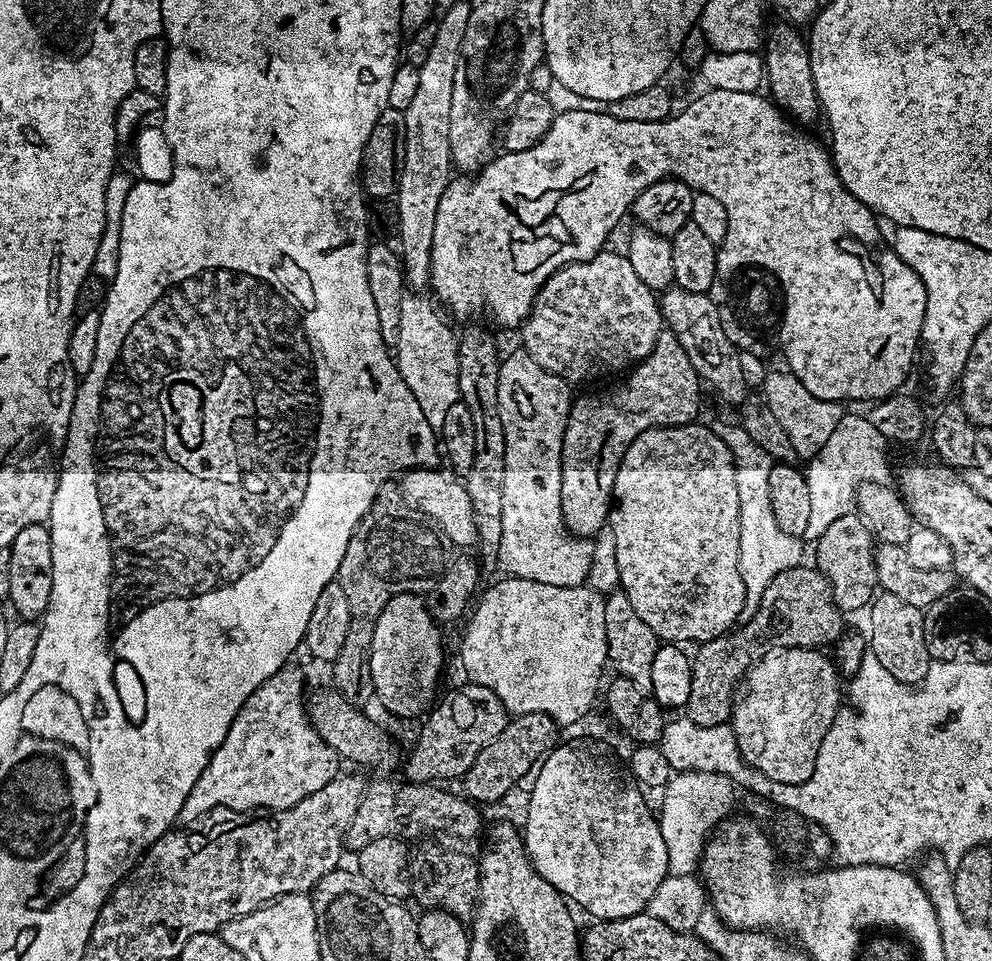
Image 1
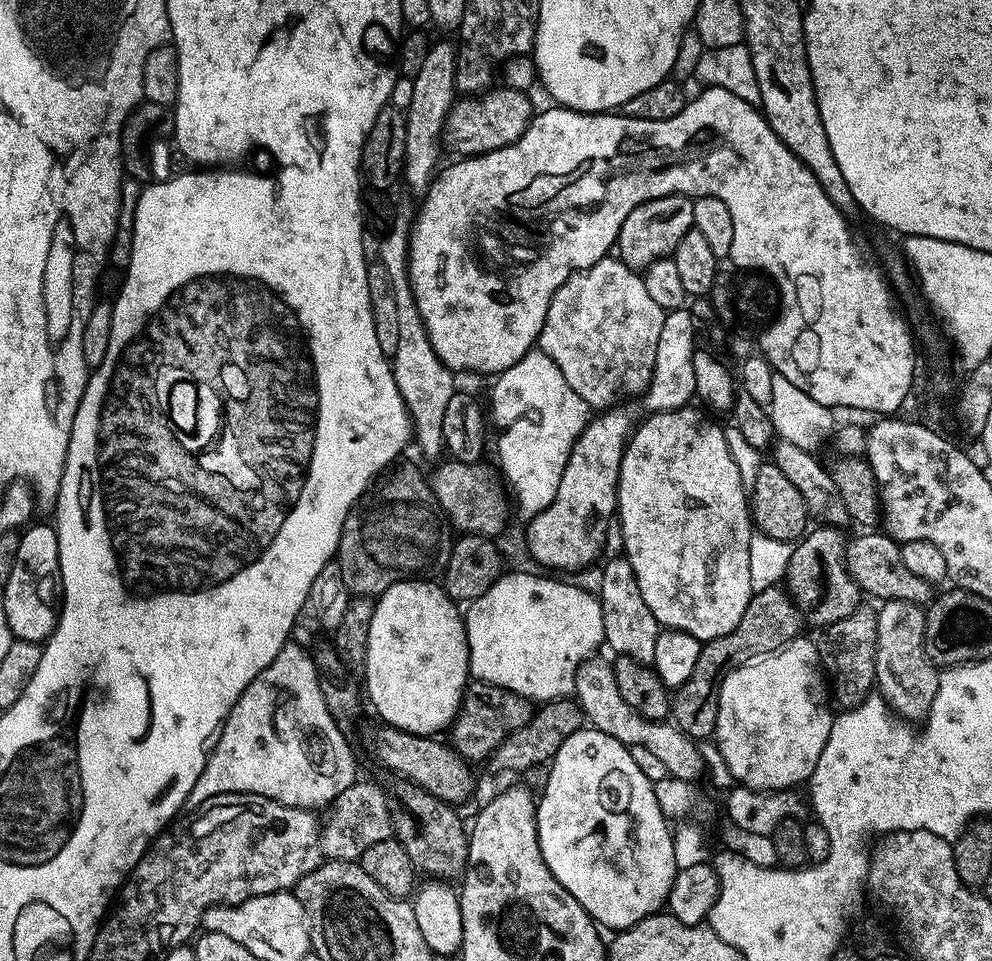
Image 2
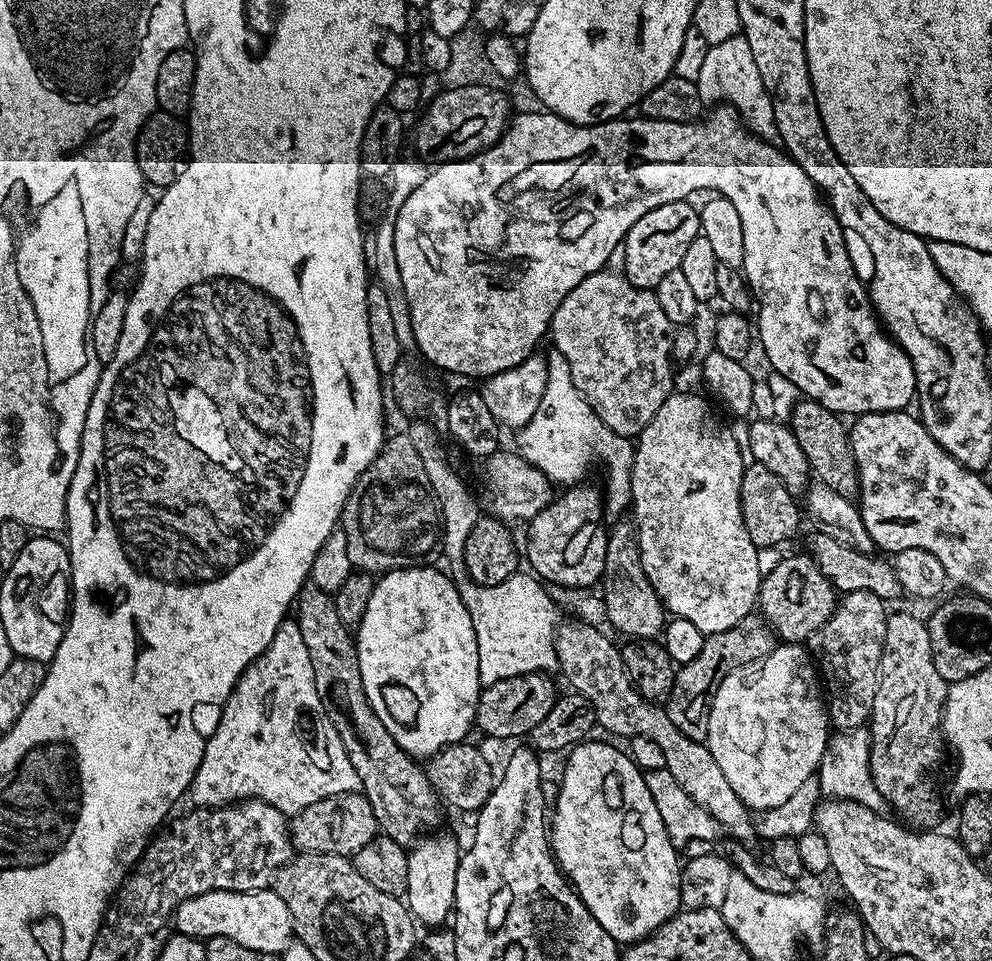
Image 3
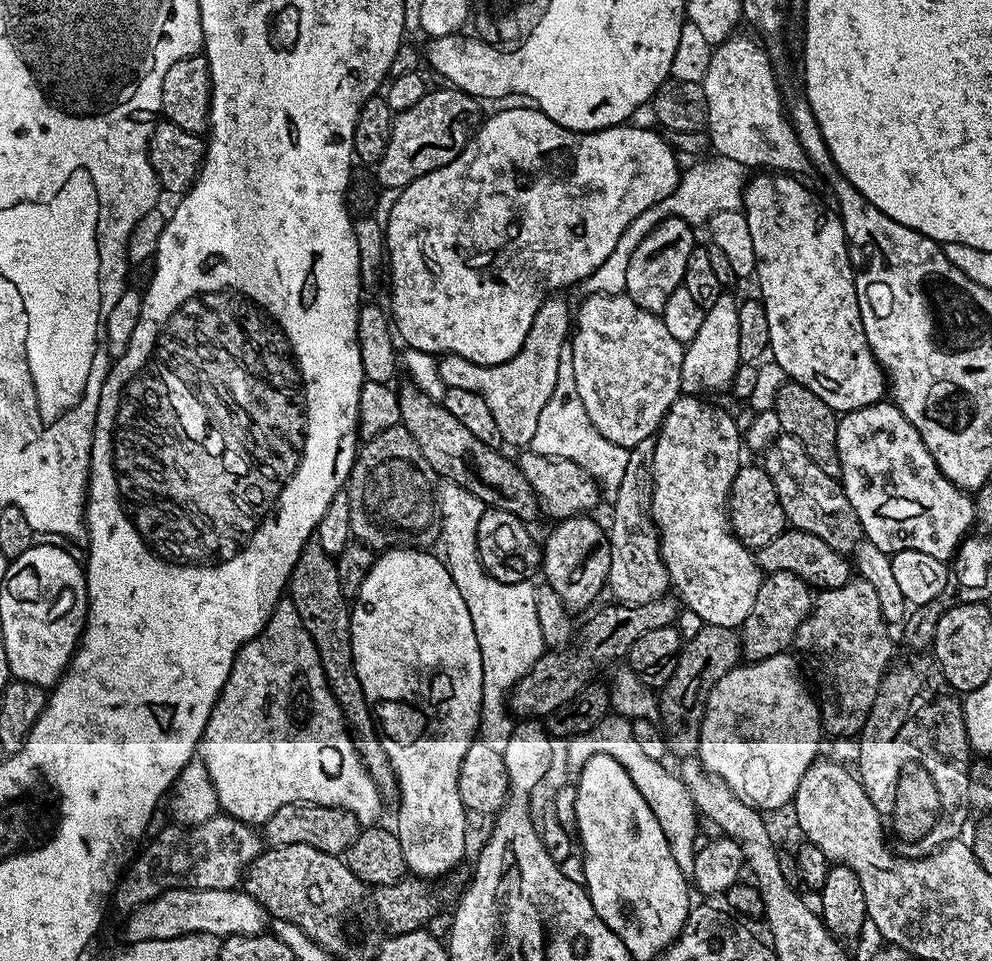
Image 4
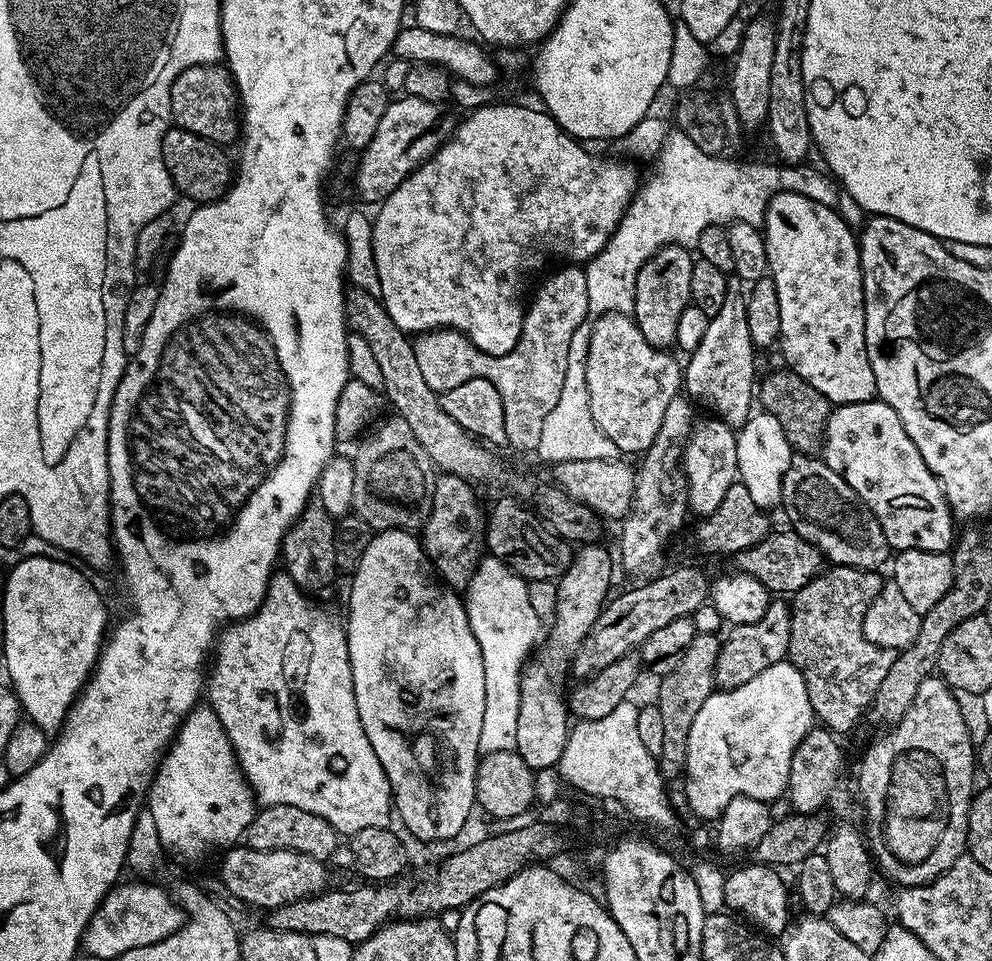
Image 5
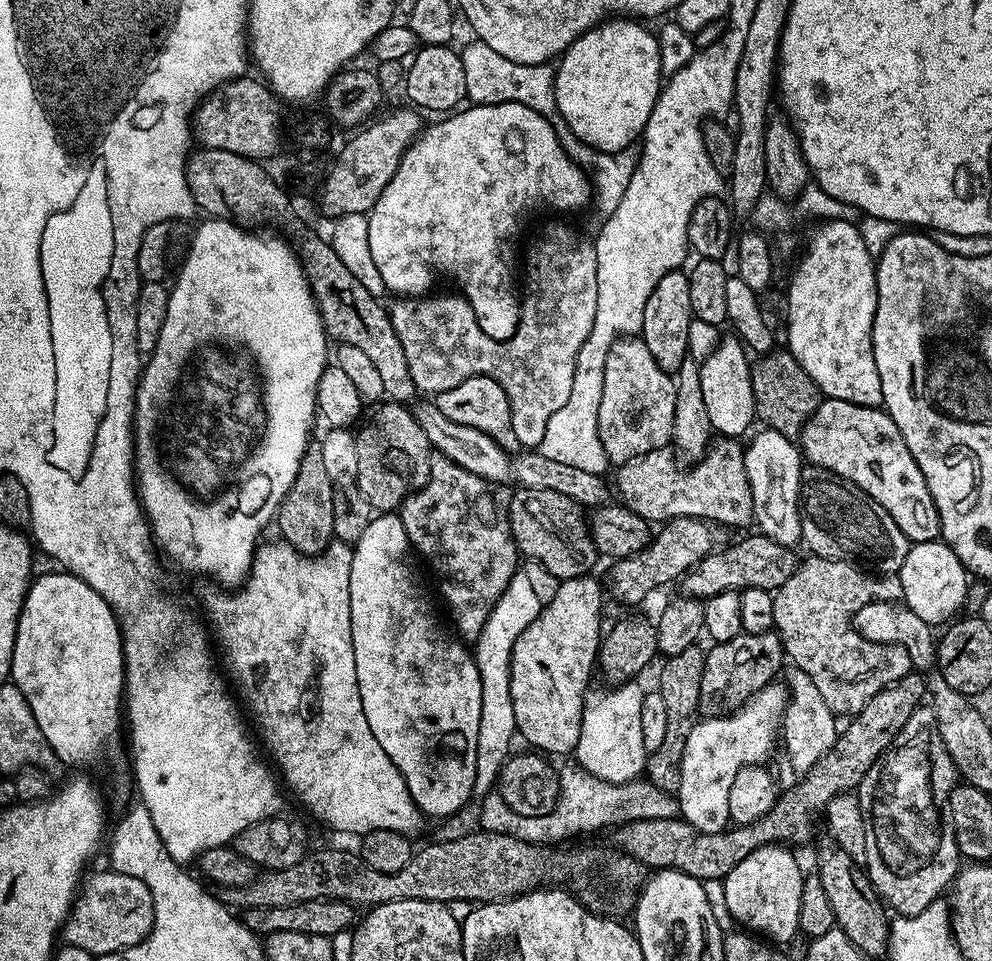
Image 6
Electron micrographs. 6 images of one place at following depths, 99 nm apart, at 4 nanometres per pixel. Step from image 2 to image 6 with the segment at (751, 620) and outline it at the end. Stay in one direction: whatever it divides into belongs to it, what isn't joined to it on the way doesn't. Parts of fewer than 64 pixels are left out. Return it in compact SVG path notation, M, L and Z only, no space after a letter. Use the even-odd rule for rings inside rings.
M699 646L682 650L682 654L674 654L664 661L662 682L658 690L662 694L662 702L666 706L666 734L662 738L662 746L648 753L646 778L658 790L679 793L682 782L682 754L686 750L686 738L690 738L690 730L698 722L700 711L700 683L706 652Z

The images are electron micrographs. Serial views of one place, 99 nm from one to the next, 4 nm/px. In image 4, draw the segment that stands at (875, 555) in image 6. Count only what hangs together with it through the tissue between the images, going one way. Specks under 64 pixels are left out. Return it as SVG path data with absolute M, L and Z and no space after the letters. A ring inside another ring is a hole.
M778 435L768 444L762 457L762 466L766 474L770 474L774 490L778 490L778 502L782 502L782 510L789 525L806 534L814 534L814 538L822 538L822 542L826 542L826 546L834 546L834 550L845 554L855 553L857 546L865 539L865 534L839 479L814 466L802 442L793 436Z

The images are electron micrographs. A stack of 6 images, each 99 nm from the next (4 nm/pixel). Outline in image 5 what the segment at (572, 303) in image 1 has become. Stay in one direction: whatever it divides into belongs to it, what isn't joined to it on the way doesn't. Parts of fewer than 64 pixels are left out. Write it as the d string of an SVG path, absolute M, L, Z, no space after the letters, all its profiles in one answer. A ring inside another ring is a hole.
M605 311L606 314L586 336L588 357L586 358L586 390L590 390L590 414L594 414L594 422L602 430L610 442L621 453L636 452L642 454L654 442L658 434L658 426L662 426L662 418L666 414L666 406L675 398L682 388L682 364L671 355L671 351L655 348L646 338L642 338L642 330L638 330L635 319L622 312Z

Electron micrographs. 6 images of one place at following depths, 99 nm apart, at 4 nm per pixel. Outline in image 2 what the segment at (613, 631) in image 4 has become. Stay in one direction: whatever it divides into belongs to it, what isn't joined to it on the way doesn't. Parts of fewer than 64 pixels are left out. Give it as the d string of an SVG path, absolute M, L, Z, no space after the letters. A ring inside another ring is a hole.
M483 682L469 683L464 689L464 697L460 709L456 711L456 718L450 725L450 743L462 759L475 762L491 757L499 744L514 730L526 726L530 722L534 711L534 704L529 697L519 696L505 688Z

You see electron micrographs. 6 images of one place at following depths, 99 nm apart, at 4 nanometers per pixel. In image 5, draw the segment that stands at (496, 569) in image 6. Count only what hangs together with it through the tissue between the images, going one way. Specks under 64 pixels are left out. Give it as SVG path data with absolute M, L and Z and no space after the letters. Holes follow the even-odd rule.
M447 474L437 475L432 486L432 509L422 529L424 553L432 561L439 579L453 590L467 589L476 565L482 559L480 548L482 552L486 544L486 516L482 508L480 512L475 491L477 489L467 480Z

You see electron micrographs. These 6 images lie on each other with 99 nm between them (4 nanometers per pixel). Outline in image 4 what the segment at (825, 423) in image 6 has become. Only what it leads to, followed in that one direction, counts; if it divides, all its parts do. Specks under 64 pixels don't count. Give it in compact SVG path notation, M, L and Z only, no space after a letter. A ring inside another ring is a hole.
M881 402L845 412L837 419L836 429L836 449L840 463L838 479L844 486L846 498L850 498L850 506L854 506L858 514L867 543L878 546L878 550L889 554L902 550L919 550L922 554L930 554L930 558L951 561L956 549L976 522L976 505L965 489L951 484L942 470L938 470L918 430L910 426L895 403Z

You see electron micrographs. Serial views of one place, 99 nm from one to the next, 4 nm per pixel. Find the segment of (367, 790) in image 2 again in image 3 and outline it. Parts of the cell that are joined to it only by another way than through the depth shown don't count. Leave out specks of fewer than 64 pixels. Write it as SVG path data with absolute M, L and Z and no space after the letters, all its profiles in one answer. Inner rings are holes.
M361 791L343 792L327 796L318 802L310 802L310 806L295 813L288 822L288 835L292 838L293 849L300 852L334 854L351 858L377 834L374 810L370 810L370 802Z

